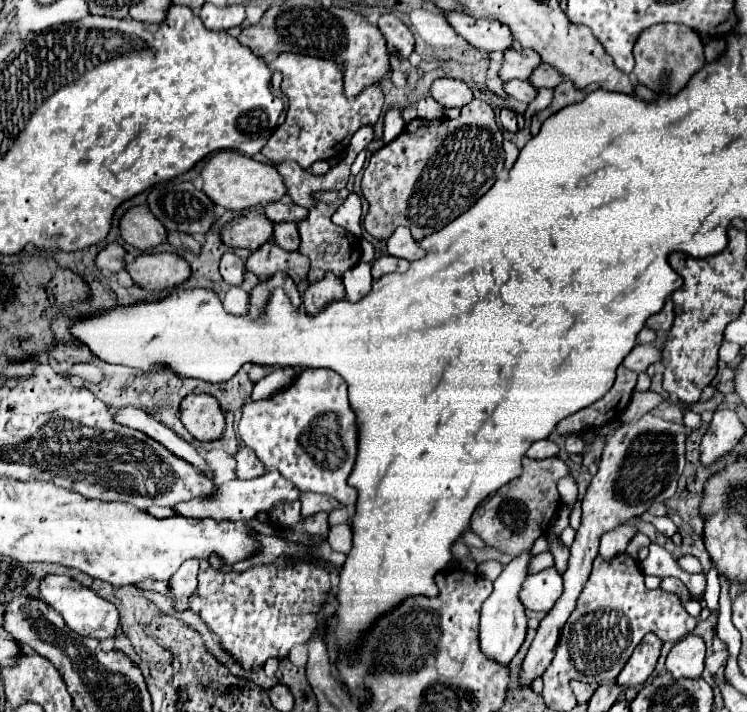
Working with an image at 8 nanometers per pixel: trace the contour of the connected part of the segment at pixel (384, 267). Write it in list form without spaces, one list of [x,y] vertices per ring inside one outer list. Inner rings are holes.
[[[384,254],[384,256],[380,256],[380,258],[376,258],[374,262],[372,262],[372,276],[374,276],[374,280],[376,278],[380,278],[380,276],[384,276],[384,274],[388,274],[388,272],[396,272],[400,266],[408,266],[410,262],[404,262],[404,260],[400,260],[400,258],[392,258],[392,256],[388,256],[388,254]]]

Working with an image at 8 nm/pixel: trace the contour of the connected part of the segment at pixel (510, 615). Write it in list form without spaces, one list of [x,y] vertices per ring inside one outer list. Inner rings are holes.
[[[530,552],[528,554],[520,554],[516,556],[498,576],[498,580],[494,582],[494,592],[490,594],[490,598],[482,604],[482,612],[480,612],[480,650],[488,660],[494,660],[500,666],[508,666],[512,662],[512,658],[516,656],[516,652],[520,650],[524,638],[526,638],[526,614],[524,608],[520,606],[518,600],[518,592],[520,586],[524,582],[524,578],[528,576],[526,566],[530,560]]]

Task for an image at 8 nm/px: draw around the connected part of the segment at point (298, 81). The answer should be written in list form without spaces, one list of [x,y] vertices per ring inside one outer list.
[[[282,52],[272,64],[270,70],[278,70],[284,76],[284,94],[290,100],[290,108],[286,114],[286,122],[276,128],[270,136],[266,146],[260,150],[268,160],[284,162],[294,160],[304,170],[310,168],[316,160],[332,160],[338,154],[346,152],[350,138],[360,126],[376,124],[384,94],[380,84],[364,88],[358,96],[346,98],[344,96],[344,82],[342,82],[342,66],[334,60],[304,56],[304,54],[290,54]]]

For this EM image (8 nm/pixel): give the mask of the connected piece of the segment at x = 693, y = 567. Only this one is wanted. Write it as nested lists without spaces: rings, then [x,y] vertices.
[[[684,555],[678,559],[679,566],[688,573],[701,573],[702,566],[698,559],[692,555]]]

